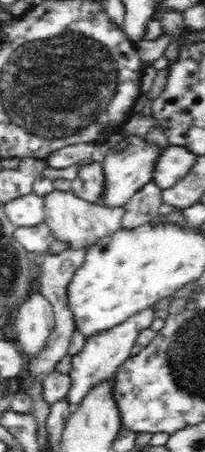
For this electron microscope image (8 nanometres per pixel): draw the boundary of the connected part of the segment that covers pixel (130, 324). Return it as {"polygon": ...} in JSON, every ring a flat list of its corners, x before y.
{"polygon":[[142,309,132,313,126,320,110,326,110,328,90,332,86,337,86,342,80,352,72,355,72,367,67,373,69,378,69,389,66,392,64,402,68,403,70,411,76,410,84,398,94,388,100,386,103,382,110,380,112,374,117,368,130,356,130,350,135,345,136,336,142,328,148,328,152,318,155,317,154,309]]}

